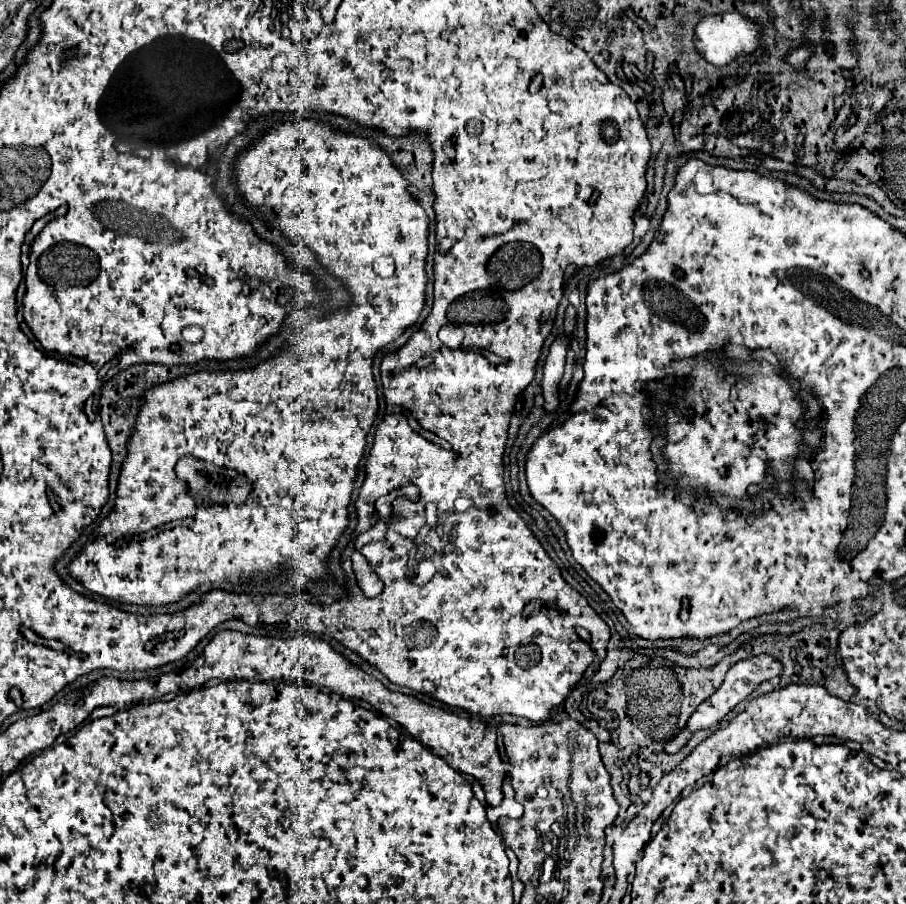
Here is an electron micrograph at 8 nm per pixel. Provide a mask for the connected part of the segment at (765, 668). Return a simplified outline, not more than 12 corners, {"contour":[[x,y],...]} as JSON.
{"contour":[[769,654],[729,668],[723,684],[697,706],[687,726],[665,744],[679,752],[695,732],[715,728],[763,680],[781,676]]}

